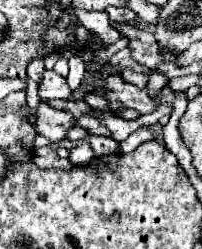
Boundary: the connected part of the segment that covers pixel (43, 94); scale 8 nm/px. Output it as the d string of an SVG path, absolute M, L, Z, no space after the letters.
M46 70L44 72L44 82L38 88L38 94L42 100L50 100L50 98L64 98L64 100L72 100L74 90L68 86L66 78L56 74L54 70Z

